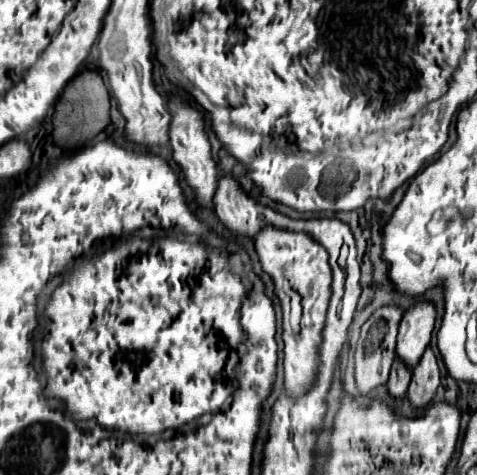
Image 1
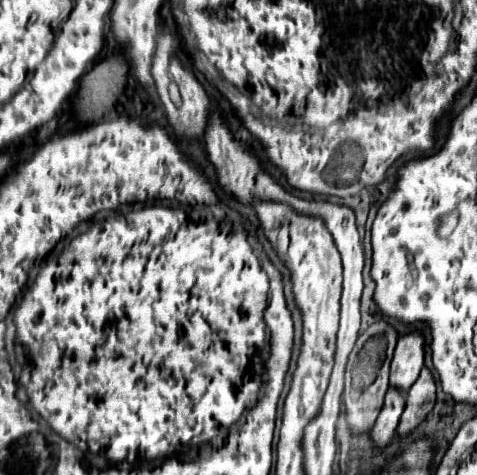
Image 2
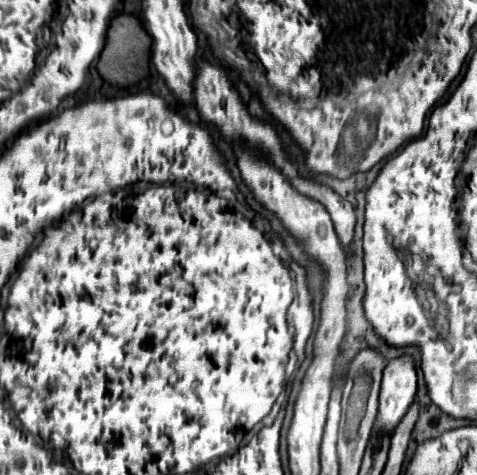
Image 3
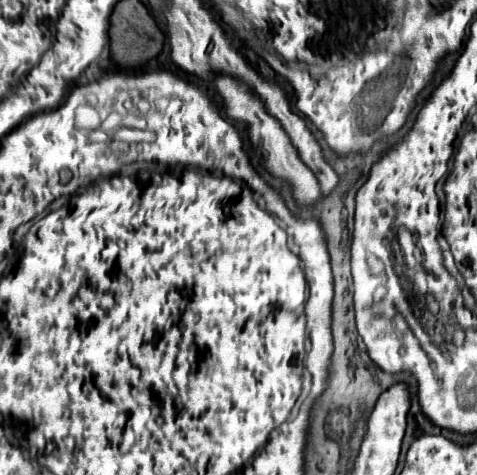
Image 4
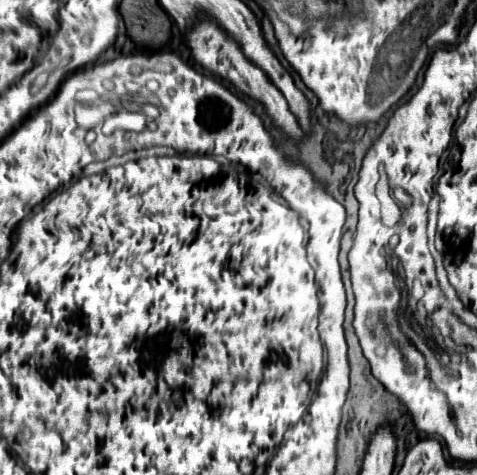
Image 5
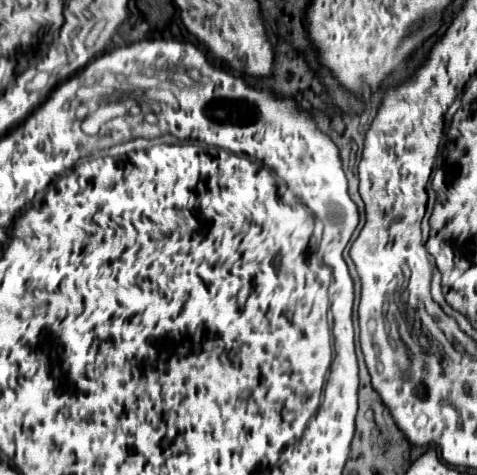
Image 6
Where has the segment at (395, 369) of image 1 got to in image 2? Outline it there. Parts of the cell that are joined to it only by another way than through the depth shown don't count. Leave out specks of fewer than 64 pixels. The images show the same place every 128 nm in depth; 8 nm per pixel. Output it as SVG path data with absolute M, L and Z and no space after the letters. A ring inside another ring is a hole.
M390 388L388 394L386 394L384 408L382 408L374 428L370 430L370 438L372 438L372 444L374 444L376 450L386 448L388 442L392 440L402 410L404 410L404 394L394 390L394 388Z

